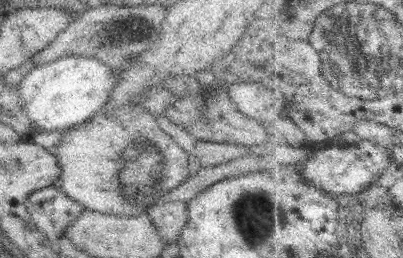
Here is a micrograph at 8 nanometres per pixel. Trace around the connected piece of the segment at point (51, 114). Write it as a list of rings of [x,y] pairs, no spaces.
[[[66,55],[32,68],[32,71],[26,74],[19,83],[18,94],[20,95],[22,109],[26,111],[32,125],[36,125],[38,132],[64,130],[80,126],[84,124],[84,121],[90,121],[100,111],[100,107],[110,100],[110,93],[118,84],[118,76],[120,76],[119,70],[110,67],[108,63],[104,63],[96,57]]]

